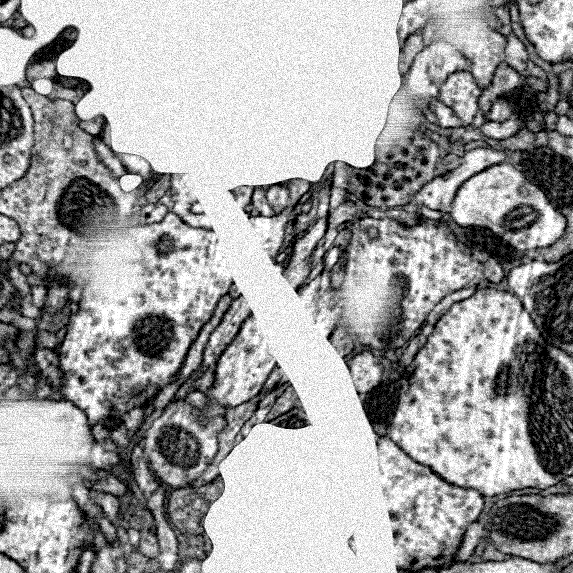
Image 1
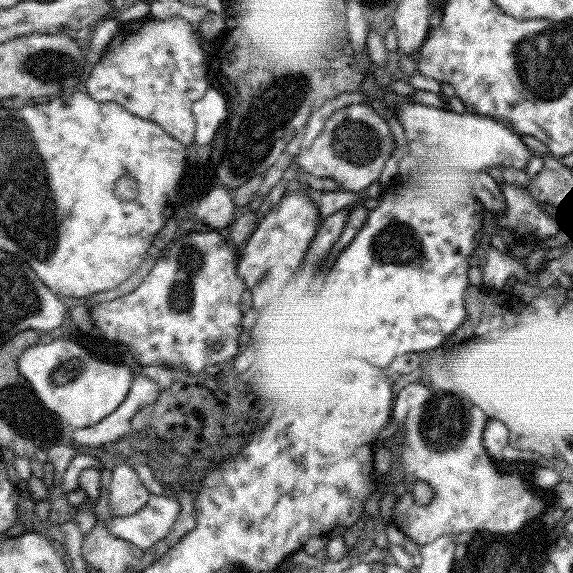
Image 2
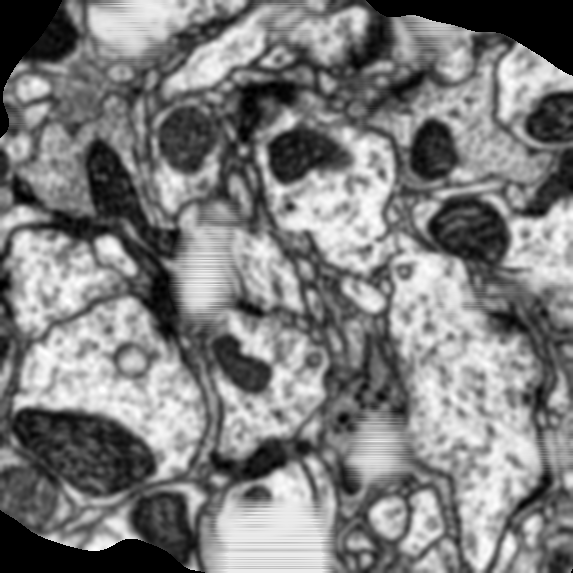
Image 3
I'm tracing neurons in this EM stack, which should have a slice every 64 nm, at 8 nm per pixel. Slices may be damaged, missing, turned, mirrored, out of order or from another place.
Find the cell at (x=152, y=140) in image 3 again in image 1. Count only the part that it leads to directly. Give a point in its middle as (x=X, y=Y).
(x=179, y=449)

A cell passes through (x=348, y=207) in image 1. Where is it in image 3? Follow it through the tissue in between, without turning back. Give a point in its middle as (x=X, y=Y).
(x=335, y=339)

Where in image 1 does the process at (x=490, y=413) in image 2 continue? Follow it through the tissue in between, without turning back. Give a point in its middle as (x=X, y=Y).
(x=112, y=163)

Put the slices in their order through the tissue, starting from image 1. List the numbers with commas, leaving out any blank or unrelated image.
1, 2, 3

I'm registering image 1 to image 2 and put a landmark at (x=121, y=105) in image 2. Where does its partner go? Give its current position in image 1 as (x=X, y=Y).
(x=448, y=480)

